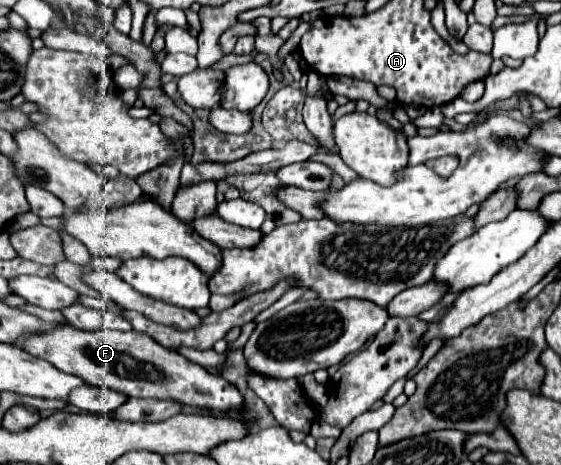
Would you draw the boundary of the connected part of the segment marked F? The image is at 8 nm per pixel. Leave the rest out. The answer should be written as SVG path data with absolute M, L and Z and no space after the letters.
M63 324L49 334L33 334L33 338L25 338L19 348L27 350L37 358L45 358L61 372L75 374L87 384L111 388L125 394L127 398L161 398L173 400L181 406L207 408L211 412L239 412L245 408L243 394L223 376L207 372L205 368L189 362L181 354L175 354L175 350L169 350L157 344L147 334L135 330L83 332L69 324Z

